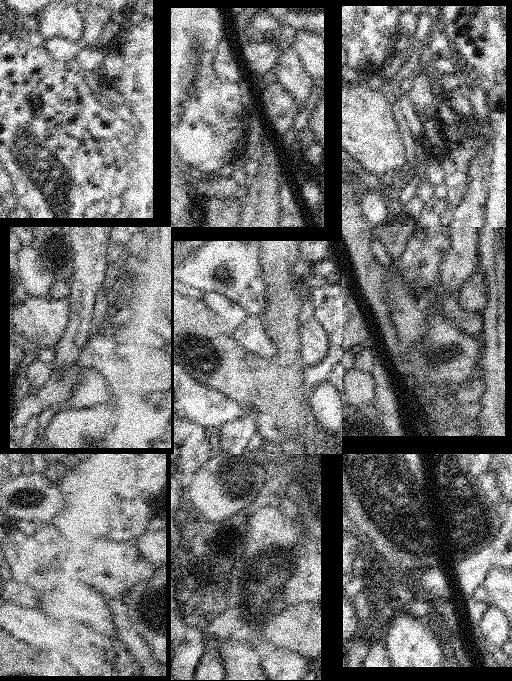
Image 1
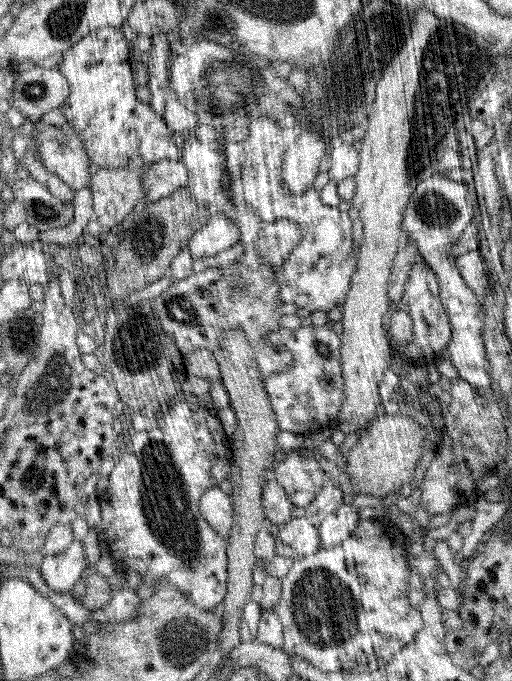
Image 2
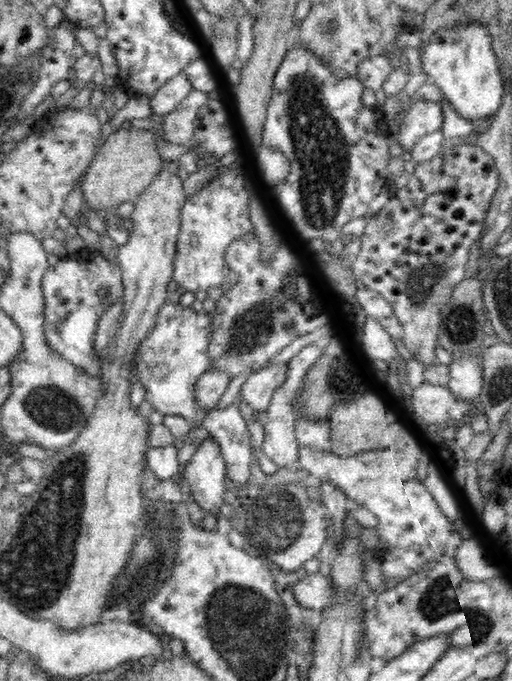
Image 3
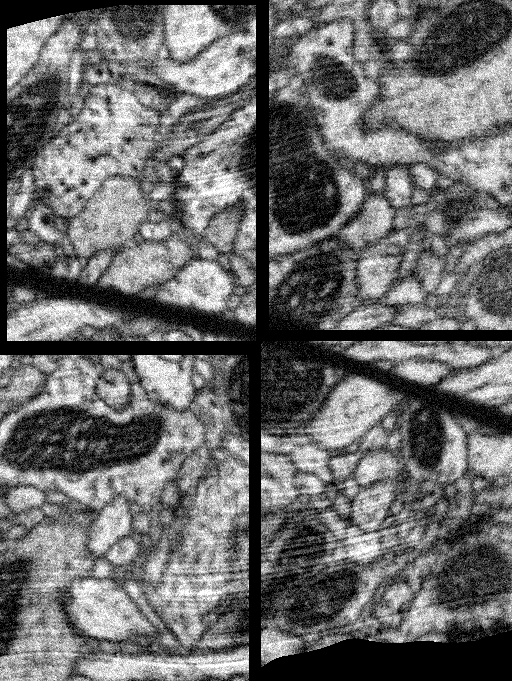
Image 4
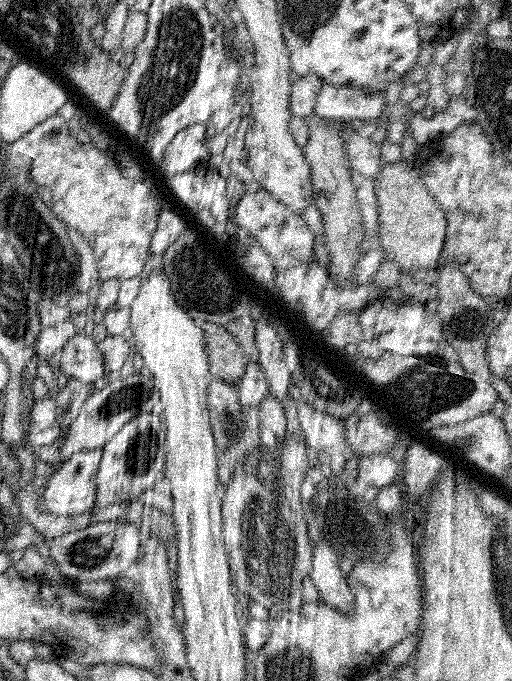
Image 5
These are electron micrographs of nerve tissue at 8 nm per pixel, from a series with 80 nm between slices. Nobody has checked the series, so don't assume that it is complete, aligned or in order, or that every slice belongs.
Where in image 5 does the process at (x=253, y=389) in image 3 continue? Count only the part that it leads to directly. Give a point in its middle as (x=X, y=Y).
(x=325, y=438)

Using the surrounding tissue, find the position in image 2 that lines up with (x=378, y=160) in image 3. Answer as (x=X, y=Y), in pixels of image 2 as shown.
(x=111, y=515)

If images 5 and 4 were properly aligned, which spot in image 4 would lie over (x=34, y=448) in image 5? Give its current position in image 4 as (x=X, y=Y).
(x=454, y=511)

